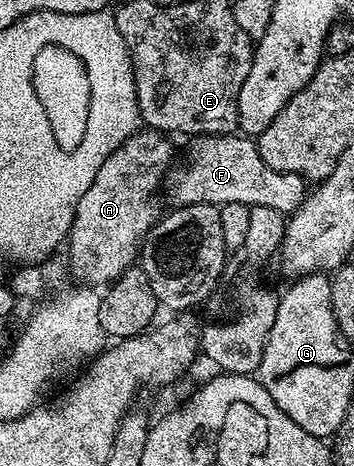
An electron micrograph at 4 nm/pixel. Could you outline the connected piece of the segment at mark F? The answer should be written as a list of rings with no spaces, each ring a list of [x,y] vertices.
[[[240,133],[197,135],[189,143],[192,144],[188,147],[184,164],[178,171],[171,172],[166,183],[166,191],[172,194],[171,202],[175,206],[245,203],[247,207],[276,209],[288,217],[302,205],[306,194],[306,180],[294,173],[270,169],[270,165],[262,161],[251,138]]]

